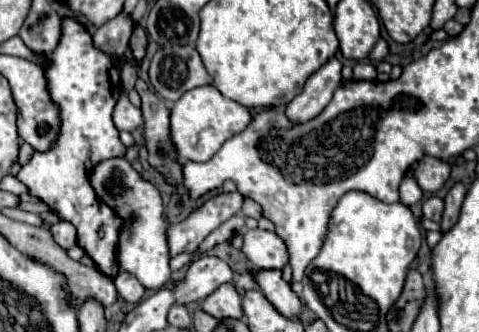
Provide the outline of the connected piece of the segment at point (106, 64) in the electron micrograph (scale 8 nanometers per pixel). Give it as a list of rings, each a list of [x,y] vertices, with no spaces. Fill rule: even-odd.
[[[62,18],[58,46],[40,56],[48,60],[48,64],[42,64],[48,94],[60,108],[60,136],[56,136],[56,144],[48,152],[34,152],[16,178],[22,180],[34,196],[40,196],[54,212],[58,212],[62,220],[76,226],[78,244],[96,262],[100,272],[114,278],[118,274],[118,234],[124,220],[120,220],[120,216],[94,194],[90,174],[102,160],[126,154],[126,146],[120,142],[112,122],[112,110],[122,94],[120,70],[112,56],[94,48],[92,36],[76,18]]]

